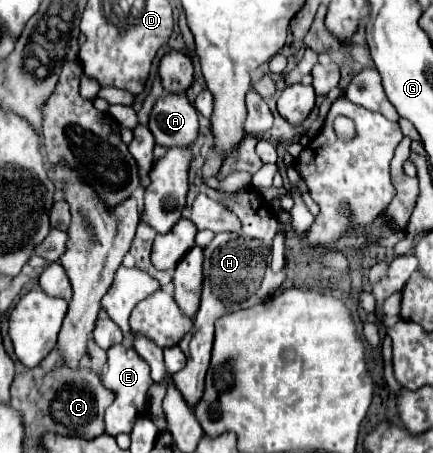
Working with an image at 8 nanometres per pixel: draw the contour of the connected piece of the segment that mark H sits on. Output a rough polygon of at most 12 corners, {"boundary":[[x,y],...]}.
{"boundary":[[252,185],[220,203],[240,233],[204,247],[204,283],[174,375],[200,401],[214,321],[270,299],[284,281],[270,269],[280,229]]}

